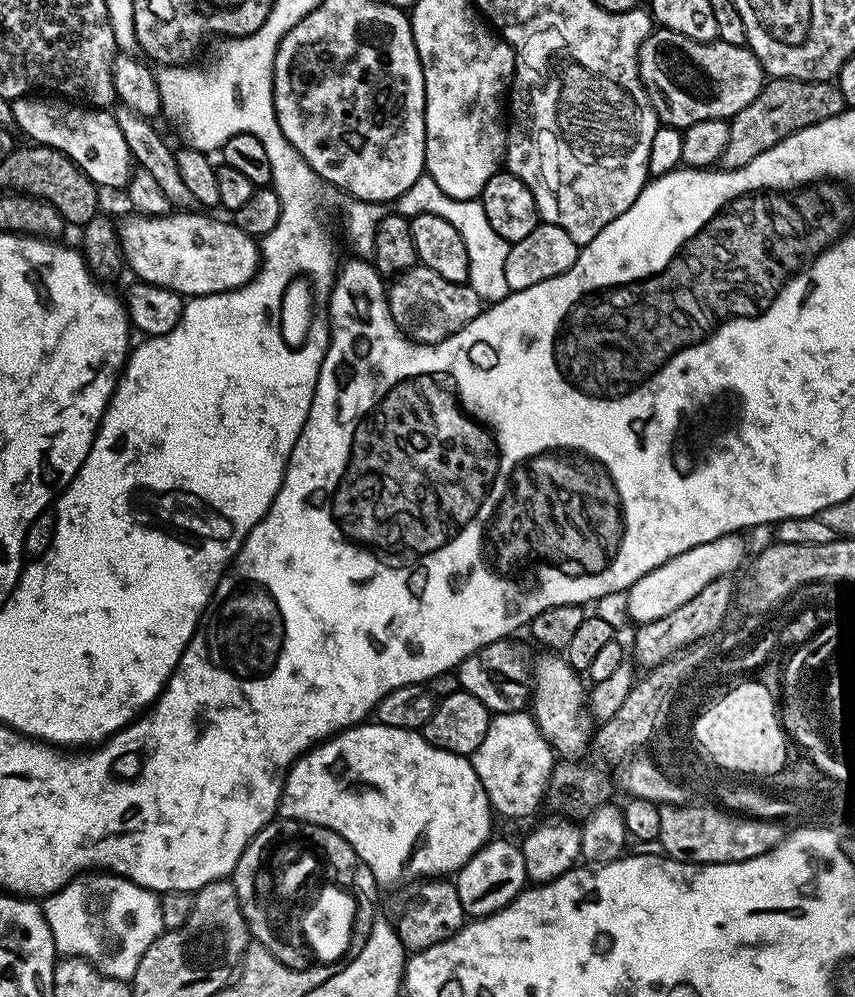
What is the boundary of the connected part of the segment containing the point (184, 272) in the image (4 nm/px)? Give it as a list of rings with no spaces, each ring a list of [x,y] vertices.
[[[176,210],[167,216],[141,216],[131,214],[119,221],[120,249],[129,269],[137,272],[139,279],[146,284],[157,284],[180,293],[185,298],[209,296],[215,292],[229,292],[249,284],[256,278],[262,263],[260,245],[234,222],[215,220],[212,216],[203,216],[200,210]]]

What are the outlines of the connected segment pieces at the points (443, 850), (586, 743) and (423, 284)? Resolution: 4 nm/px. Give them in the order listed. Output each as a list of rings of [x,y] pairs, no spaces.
[[[365,722],[346,728],[338,735],[330,737],[324,743],[317,744],[316,747],[299,756],[289,768],[288,775],[283,777],[278,812],[283,819],[289,822],[301,820],[302,823],[308,824],[307,826],[326,826],[330,830],[342,834],[342,838],[346,838],[346,842],[350,842],[350,846],[354,846],[357,861],[363,867],[365,864],[372,871],[373,878],[380,884],[392,884],[391,886],[403,886],[423,881],[425,878],[444,878],[449,874],[455,874],[460,871],[460,867],[465,862],[474,858],[474,854],[478,854],[480,847],[487,844],[493,835],[492,820],[494,821],[494,813],[492,803],[488,801],[486,790],[482,786],[469,757],[450,754],[446,750],[434,747],[424,739],[419,731],[395,728],[375,722]]]
[[[540,655],[544,656],[537,660],[535,657],[530,668],[530,714],[557,757],[583,757],[589,751],[594,733],[594,721],[586,707],[585,681],[569,666],[563,655]]]
[[[417,266],[395,277],[387,289],[390,314],[401,332],[418,344],[437,344],[458,330],[462,330],[482,311],[480,296],[471,283],[446,282],[442,274]]]

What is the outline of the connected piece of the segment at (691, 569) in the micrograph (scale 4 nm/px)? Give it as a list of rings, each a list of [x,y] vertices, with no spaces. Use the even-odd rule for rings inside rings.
[[[743,535],[716,536],[714,542],[694,546],[690,555],[687,552],[678,554],[675,560],[650,570],[647,577],[638,578],[638,582],[634,582],[626,593],[629,618],[646,624],[666,618],[666,614],[678,610],[680,602],[690,602],[694,594],[702,594],[702,590],[706,590],[706,586],[718,578],[732,576],[735,568],[744,560],[744,540],[740,536]]]

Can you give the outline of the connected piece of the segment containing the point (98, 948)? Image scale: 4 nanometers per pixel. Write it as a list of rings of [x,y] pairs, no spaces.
[[[103,870],[81,874],[42,904],[54,946],[61,957],[81,956],[102,974],[131,981],[142,954],[165,931],[157,893]]]

